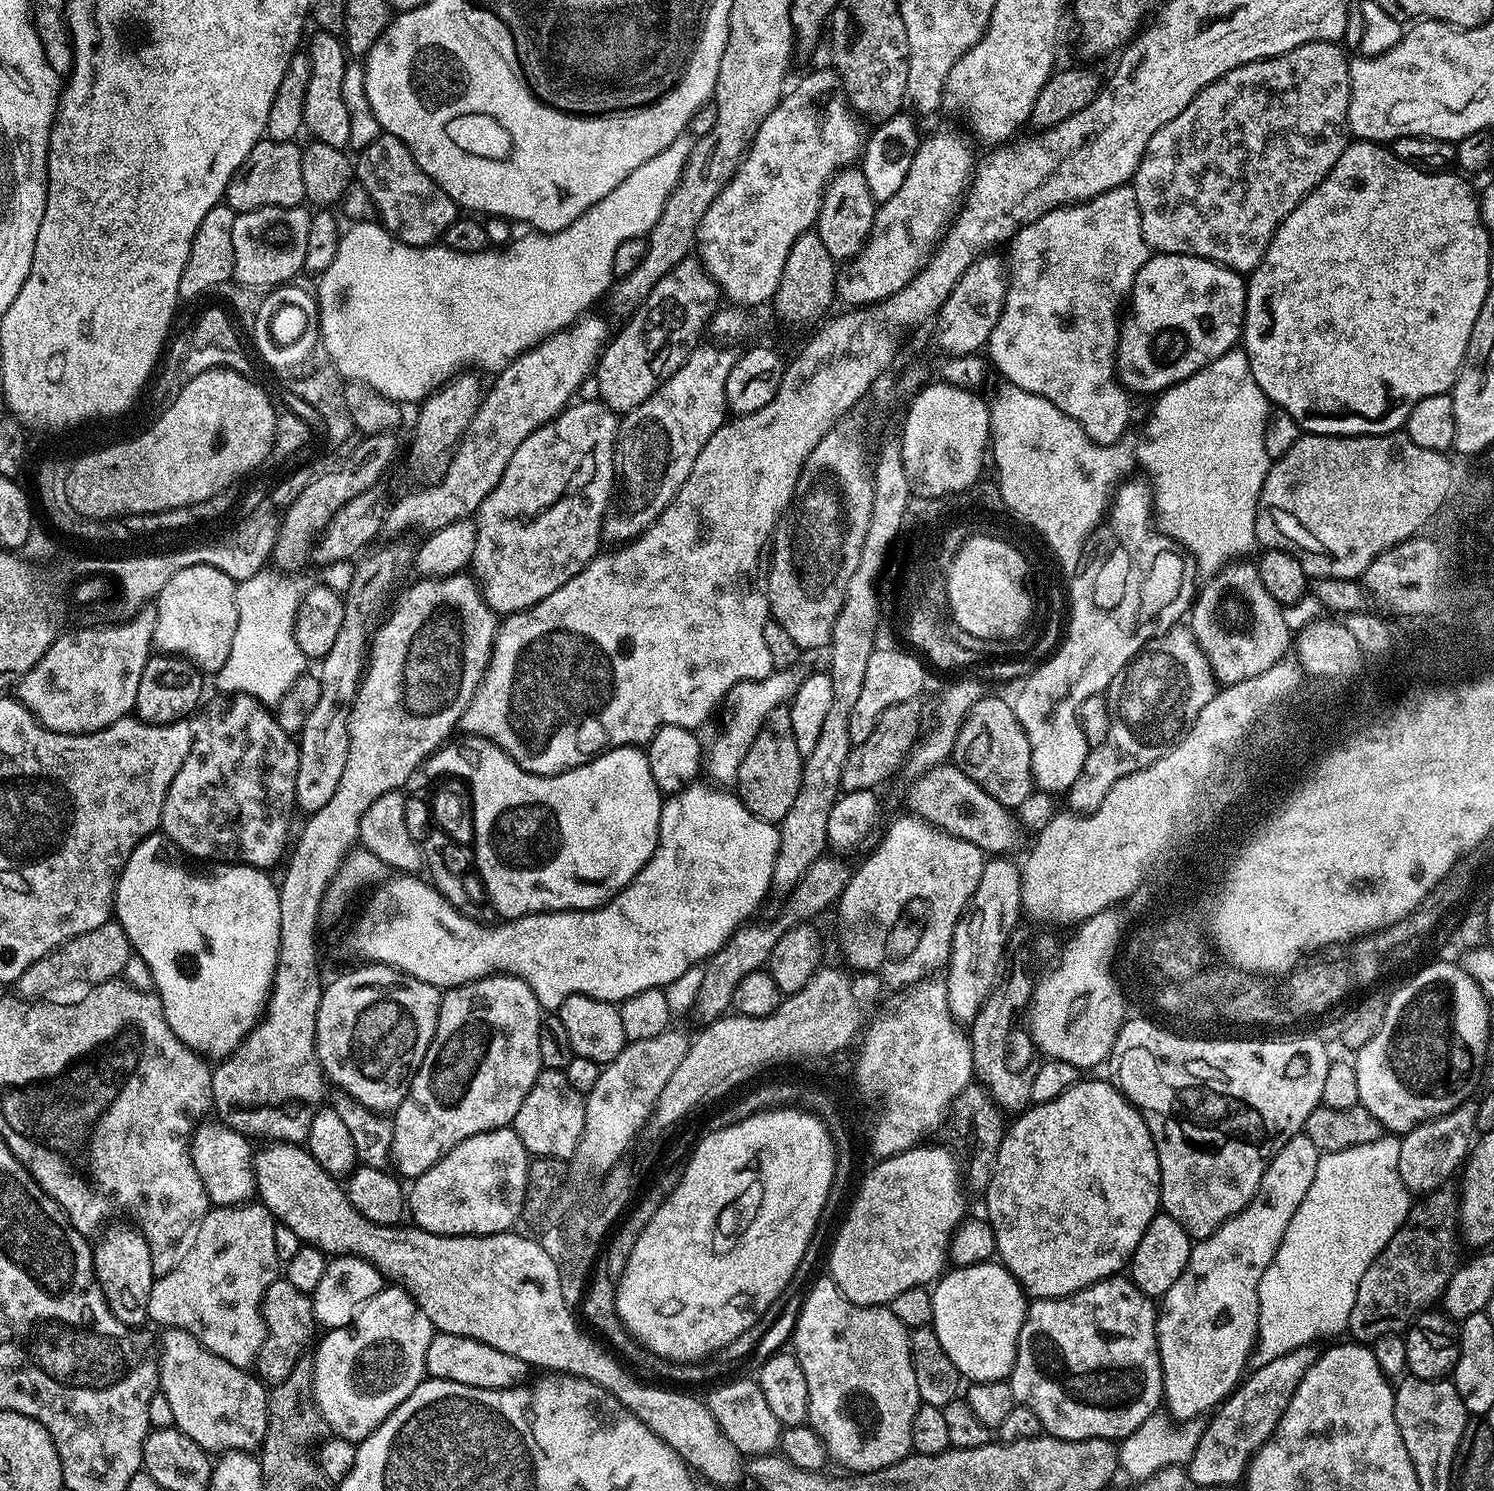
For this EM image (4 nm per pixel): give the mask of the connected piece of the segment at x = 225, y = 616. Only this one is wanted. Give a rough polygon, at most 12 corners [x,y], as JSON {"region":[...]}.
{"region":[[180,570],[154,601],[161,653],[214,674],[238,630],[237,582]]}

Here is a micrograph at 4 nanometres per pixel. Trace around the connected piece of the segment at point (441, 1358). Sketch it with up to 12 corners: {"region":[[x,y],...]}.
{"region":[[445,1332],[424,1370],[486,1390],[515,1388],[530,1372],[514,1354]]}

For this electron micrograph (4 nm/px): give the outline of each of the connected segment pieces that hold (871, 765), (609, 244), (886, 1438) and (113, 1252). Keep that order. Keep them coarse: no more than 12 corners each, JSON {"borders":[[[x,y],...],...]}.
{"borders":[[[916,700],[890,706],[846,758],[844,792],[876,790],[920,736]],[[674,138],[557,232],[419,248],[353,223],[318,319],[404,406],[571,328],[647,237]],[[830,1278],[791,1347],[807,1423],[849,1473],[912,1452],[922,1401],[891,1307]],[[120,1224],[95,1241],[92,1269],[123,1324],[148,1320],[152,1248]]]}

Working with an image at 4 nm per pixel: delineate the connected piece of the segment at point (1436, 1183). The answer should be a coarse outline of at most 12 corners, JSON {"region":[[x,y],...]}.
{"region":[[1469,1102],[1403,1133],[1409,1193],[1445,1187],[1473,1147]]}

